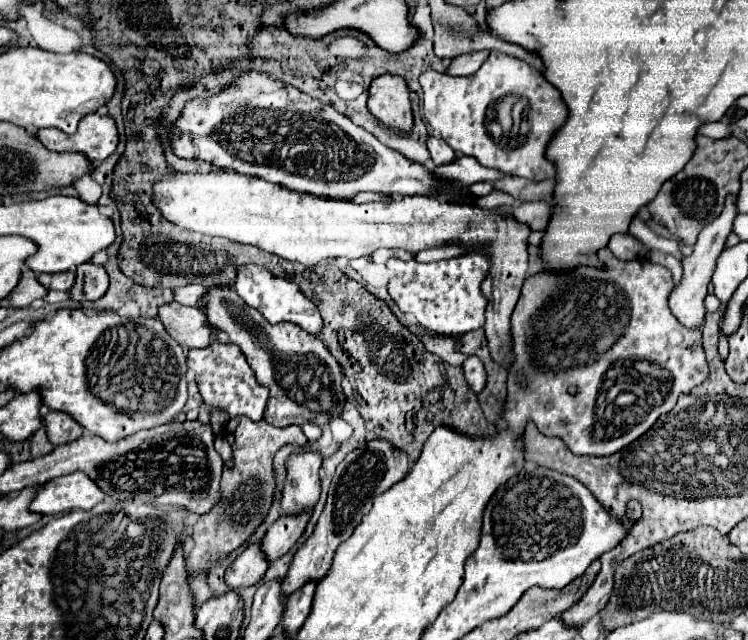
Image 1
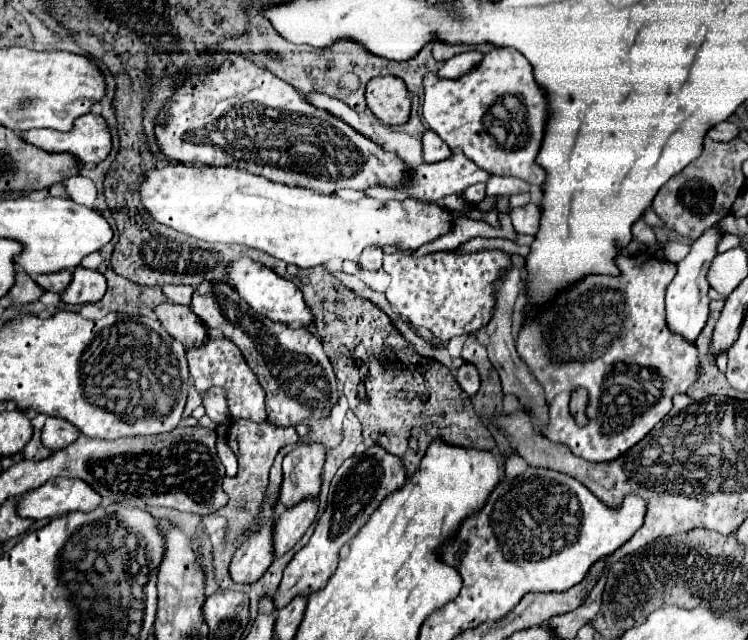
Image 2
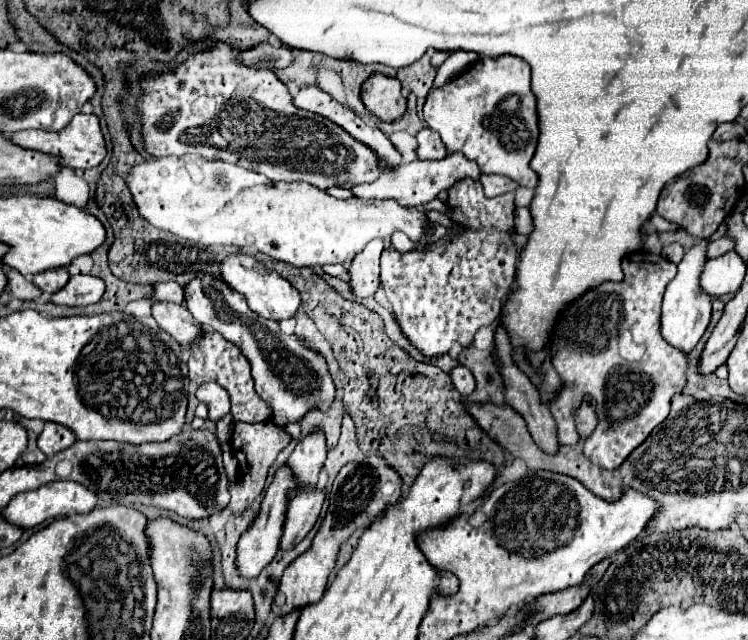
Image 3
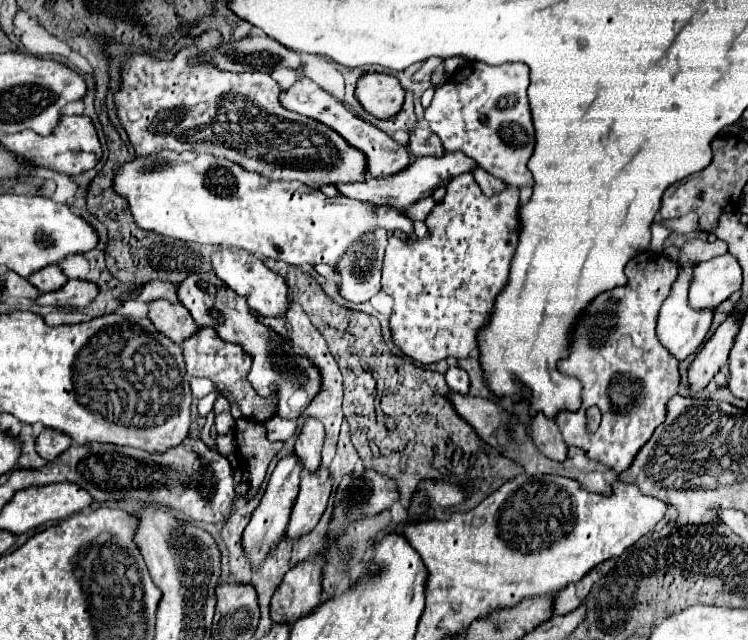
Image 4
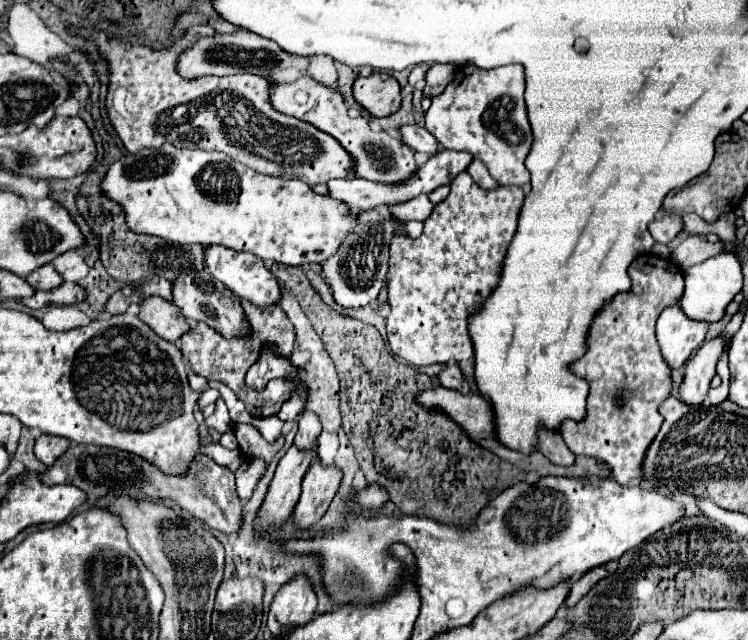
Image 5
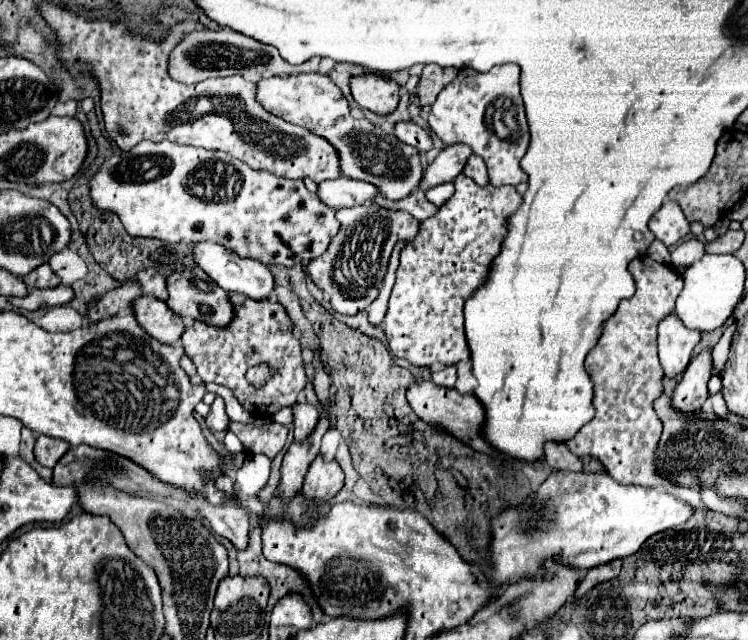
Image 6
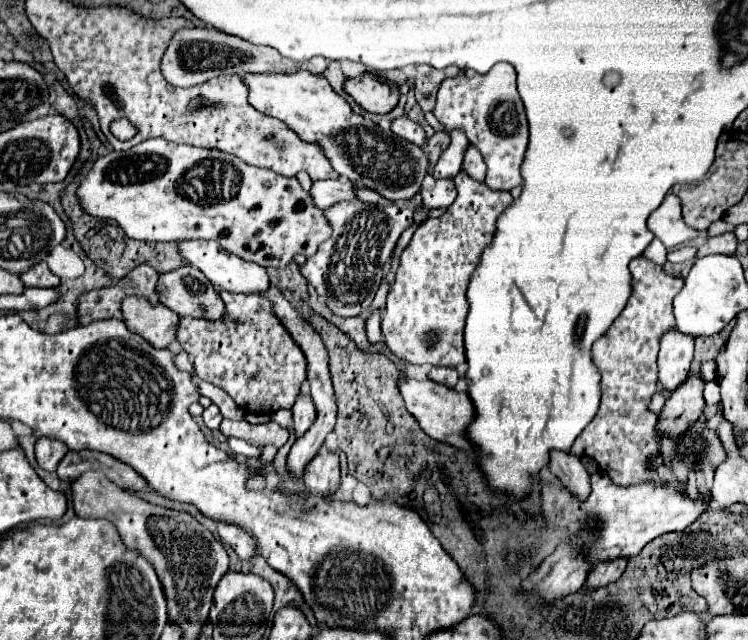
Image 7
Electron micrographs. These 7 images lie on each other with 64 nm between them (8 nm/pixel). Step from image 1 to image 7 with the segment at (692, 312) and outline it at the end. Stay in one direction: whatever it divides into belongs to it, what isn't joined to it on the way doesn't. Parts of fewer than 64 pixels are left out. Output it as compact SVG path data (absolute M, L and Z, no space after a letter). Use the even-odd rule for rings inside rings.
M672 330L662 336L658 354L658 382L666 392L674 392L690 374L694 340L690 336L680 336Z

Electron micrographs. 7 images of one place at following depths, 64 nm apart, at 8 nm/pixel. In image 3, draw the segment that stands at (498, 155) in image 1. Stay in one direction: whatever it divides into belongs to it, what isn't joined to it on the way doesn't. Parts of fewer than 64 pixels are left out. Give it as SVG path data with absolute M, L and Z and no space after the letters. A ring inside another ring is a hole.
M500 56L500 60L476 60L468 70L440 88L432 88L424 104L424 120L436 130L448 152L462 152L468 160L474 160L484 174L508 176L520 186L534 188L538 176L530 168L538 140L536 98L530 92L530 68L516 56Z

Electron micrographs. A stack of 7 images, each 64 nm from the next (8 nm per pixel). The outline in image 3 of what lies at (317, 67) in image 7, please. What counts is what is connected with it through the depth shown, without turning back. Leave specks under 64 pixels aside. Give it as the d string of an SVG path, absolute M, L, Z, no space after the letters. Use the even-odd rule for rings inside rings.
M270 36L268 40L248 48L248 50L236 50L236 58L240 64L246 64L250 68L286 68L294 62L292 50L278 42L274 36Z

